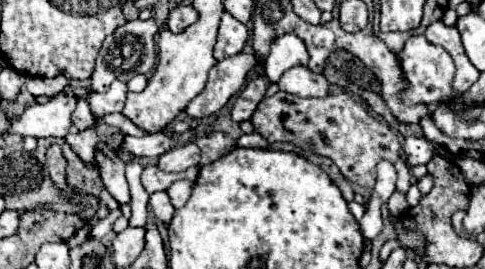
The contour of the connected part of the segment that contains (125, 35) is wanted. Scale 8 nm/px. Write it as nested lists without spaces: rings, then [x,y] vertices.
[[[130,20],[114,30],[114,34],[106,36],[98,56],[96,56],[96,68],[90,76],[90,88],[94,92],[106,92],[108,86],[114,80],[128,82],[136,74],[148,74],[156,64],[156,48],[154,48],[154,36],[160,28],[156,22],[150,20]]]

